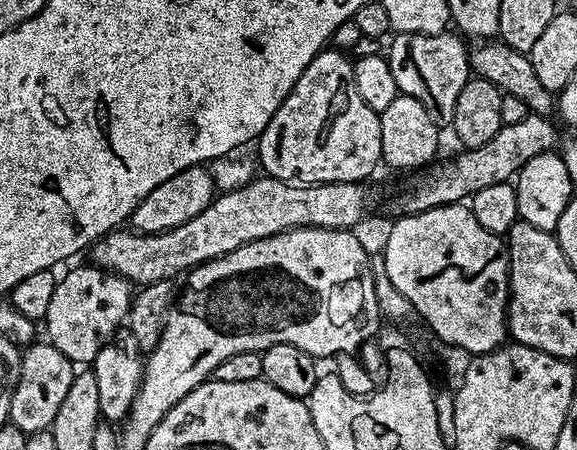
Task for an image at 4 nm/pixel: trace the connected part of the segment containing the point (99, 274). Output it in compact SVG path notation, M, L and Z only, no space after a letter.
M87 265L87 267L74 267L66 276L61 276L56 285L56 293L52 293L52 301L48 305L48 313L44 320L45 338L64 357L68 357L76 365L93 364L96 353L114 336L127 322L130 313L130 300L132 298L132 284L116 273L104 270L103 267Z

